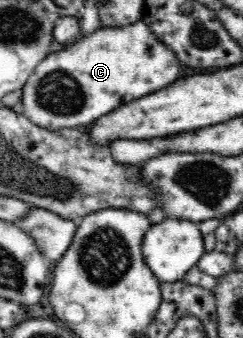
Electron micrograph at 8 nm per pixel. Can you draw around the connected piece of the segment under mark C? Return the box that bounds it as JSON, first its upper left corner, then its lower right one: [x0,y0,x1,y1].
[19,21,179,129]

